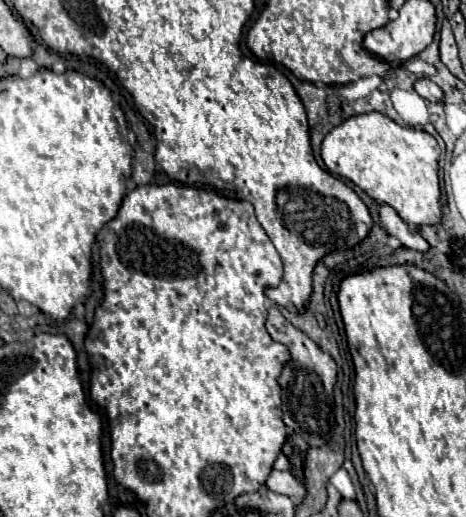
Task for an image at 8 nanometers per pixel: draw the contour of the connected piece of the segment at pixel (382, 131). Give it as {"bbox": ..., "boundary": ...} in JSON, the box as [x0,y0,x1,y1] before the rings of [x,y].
{"bbox":[321,112,439,226],"boundary":[[[381,112],[359,114],[347,118],[325,136],[321,158],[331,174],[353,182],[375,202],[389,204],[407,224],[425,226],[439,222],[439,144],[431,134],[399,126]]]}

